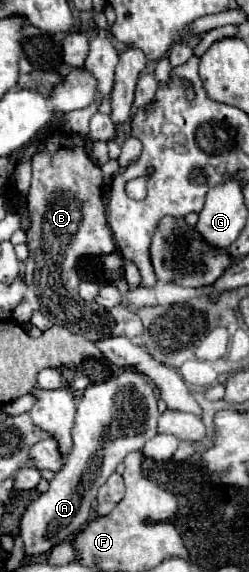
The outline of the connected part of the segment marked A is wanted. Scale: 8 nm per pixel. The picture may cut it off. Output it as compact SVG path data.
M127 368L101 384L87 386L75 414L71 456L51 480L49 490L35 498L21 518L21 538L27 556L43 554L55 544L73 538L75 532L89 522L91 502L99 486L115 472L117 464L123 462L127 454L139 450L157 434L157 418L159 410L153 386L147 376L135 368Z

